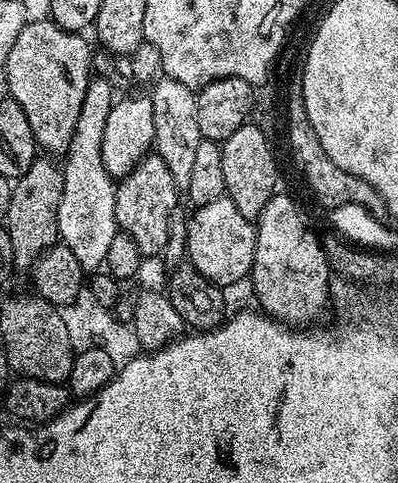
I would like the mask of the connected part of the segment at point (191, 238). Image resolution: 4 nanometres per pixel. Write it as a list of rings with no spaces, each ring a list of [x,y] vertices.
[[[222,197],[220,200],[212,200],[212,204],[204,204],[193,211],[190,223],[185,223],[186,229],[186,253],[189,265],[196,268],[208,280],[223,288],[234,286],[238,281],[249,279],[250,269],[254,266],[256,256],[256,226],[253,221],[240,213],[232,200]]]

